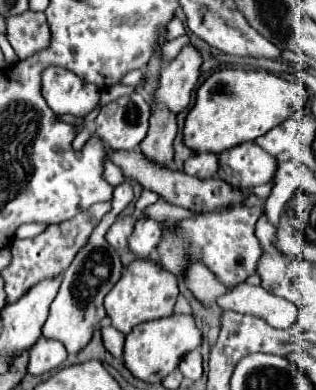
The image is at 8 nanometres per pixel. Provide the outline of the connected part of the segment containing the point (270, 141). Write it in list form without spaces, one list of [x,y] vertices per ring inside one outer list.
[[[289,117],[285,123],[273,127],[269,133],[261,135],[255,139],[255,143],[265,149],[267,153],[271,155],[277,155],[281,151],[287,151],[289,149],[289,141],[295,137],[295,131],[297,131],[297,119],[295,117]]]

